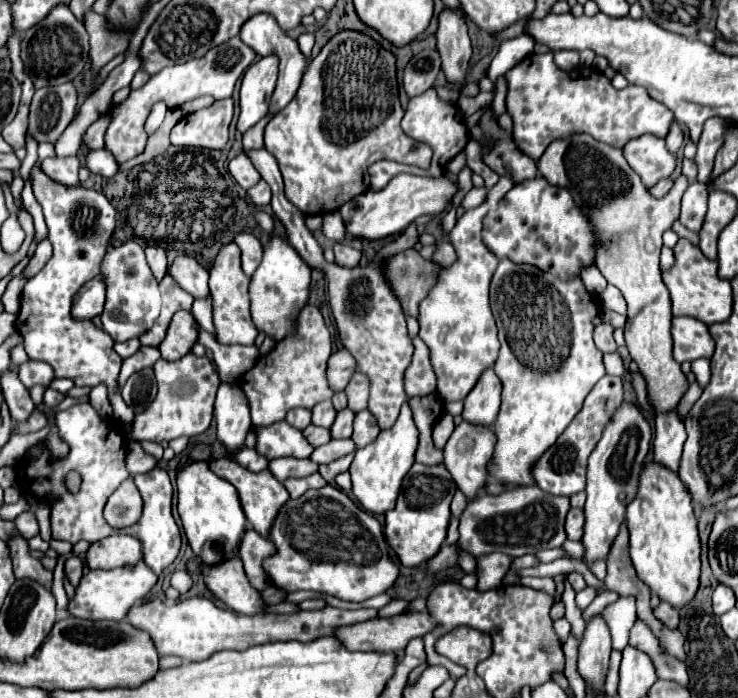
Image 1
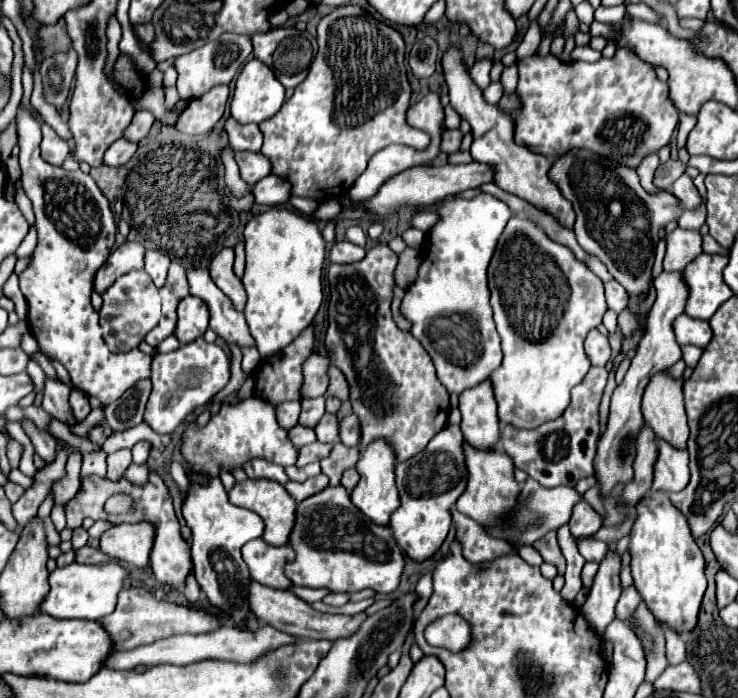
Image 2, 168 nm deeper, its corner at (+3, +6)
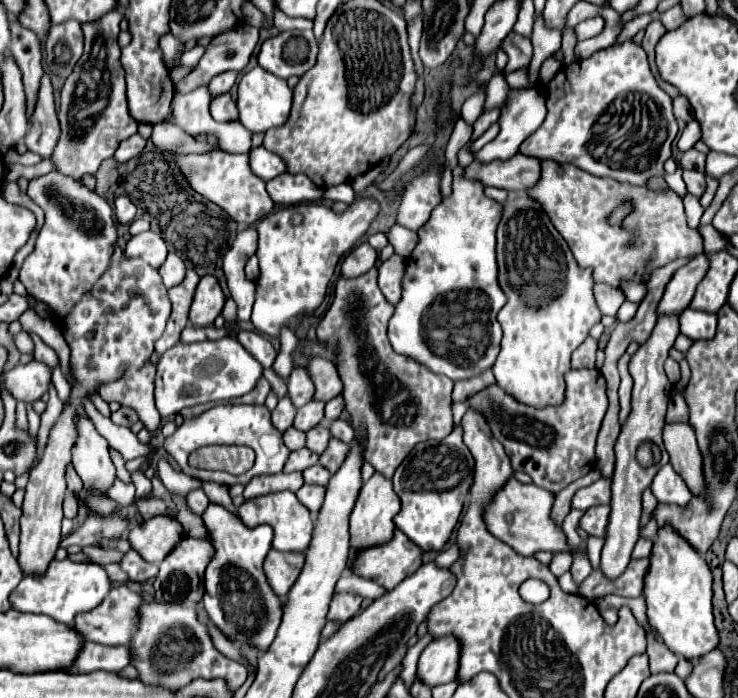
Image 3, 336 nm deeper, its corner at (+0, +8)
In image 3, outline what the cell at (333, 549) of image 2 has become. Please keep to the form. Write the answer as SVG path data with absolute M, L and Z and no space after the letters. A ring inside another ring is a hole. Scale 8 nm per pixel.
M394 528L394 536L388 542L358 550L354 554L350 570L360 578L374 580L382 584L382 588L392 590L406 576L416 572L420 564L422 550L414 542L410 542L398 528Z

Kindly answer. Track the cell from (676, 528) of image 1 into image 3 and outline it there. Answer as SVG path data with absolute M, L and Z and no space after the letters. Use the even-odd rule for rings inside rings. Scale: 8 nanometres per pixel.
M672 524L658 528L654 538L650 566L646 570L644 598L650 624L674 654L694 662L718 644L712 616L712 572L702 554L698 554L696 548L672 528Z

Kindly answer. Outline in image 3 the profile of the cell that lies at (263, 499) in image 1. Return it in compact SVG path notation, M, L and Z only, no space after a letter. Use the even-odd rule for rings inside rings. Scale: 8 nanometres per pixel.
M272 492L272 494L264 494L252 500L244 500L244 504L238 508L238 516L242 518L242 522L246 522L246 526L254 528L260 524L268 524L274 530L274 540L272 540L272 548L280 550L280 552L296 552L296 550L306 550L312 538L312 518L310 518L310 510L298 502L298 498L294 496L294 492Z

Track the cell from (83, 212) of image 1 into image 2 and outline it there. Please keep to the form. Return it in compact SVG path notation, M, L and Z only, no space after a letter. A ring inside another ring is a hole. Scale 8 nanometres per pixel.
M23 106L17 110L15 126L21 148L21 186L33 202L37 218L37 246L29 266L19 274L21 292L29 304L29 328L39 348L67 368L73 388L99 398L107 406L135 386L135 382L149 378L153 360L141 350L111 354L101 338L99 314L91 306L93 280L111 254L117 224L107 198L89 174L81 170L67 172L59 166L51 166L39 156L41 124Z

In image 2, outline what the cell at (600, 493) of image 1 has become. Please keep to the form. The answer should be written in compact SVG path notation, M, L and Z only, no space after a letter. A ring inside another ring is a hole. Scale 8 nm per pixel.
M661 272L661 276L655 278L655 290L657 298L655 304L647 316L645 334L639 342L637 354L631 362L631 368L621 382L621 386L615 388L611 398L611 412L607 422L607 432L597 442L597 456L595 456L595 476L601 482L601 490L609 492L615 484L627 484L633 478L633 460L635 460L635 436L641 430L643 414L641 414L641 396L643 388L655 376L659 370L673 366L677 360L681 360L681 348L675 342L673 334L673 322L679 314L685 312L687 302L687 284L683 282L683 272Z

